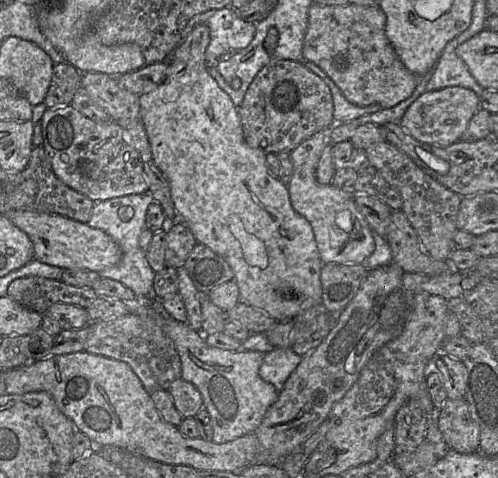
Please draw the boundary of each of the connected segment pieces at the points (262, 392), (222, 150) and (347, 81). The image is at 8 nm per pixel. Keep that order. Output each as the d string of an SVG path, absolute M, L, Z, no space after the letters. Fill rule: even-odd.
M140 306L130 314L151 317L173 341L180 356L181 380L192 384L199 391L203 409L209 413L213 428L211 442L225 444L256 431L278 398L275 387L259 376L265 353L245 350L231 352L210 347L201 332L193 330L187 323L163 317L151 306Z
M198 25L189 36L183 40L168 57L167 78L155 90L139 95L140 119L146 131L152 156L155 164L168 180L171 191L171 198L180 222L185 224L198 243L210 248L214 253L222 257L231 268L234 281L237 284L240 295L240 302L263 311L276 322L290 322L292 319L304 312L299 307L307 298L313 298L314 306L320 305L322 301L322 286L320 280L322 262L311 224L306 218L298 214L292 207L288 187L280 180L275 179L269 173L266 162L266 153L259 147L249 147L243 136L243 129L238 108L227 93L225 93L217 82L209 75L205 52L210 42L210 30L206 25ZM288 290L294 292L293 299L285 299L284 295Z
M312 4L303 56L321 68L352 104L366 107L378 104L391 109L407 100L419 78L400 61L386 36L387 17L379 7Z

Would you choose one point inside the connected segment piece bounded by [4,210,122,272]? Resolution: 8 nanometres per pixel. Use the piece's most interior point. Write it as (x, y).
(57, 240)

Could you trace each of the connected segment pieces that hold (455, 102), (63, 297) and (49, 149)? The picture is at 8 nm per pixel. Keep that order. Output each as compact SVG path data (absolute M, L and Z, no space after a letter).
M457 86L447 87L420 96L408 108L399 124L415 140L432 147L445 148L460 141L480 109L480 97L474 91Z
M24 277L12 281L7 296L40 314L55 303L88 308L98 297L92 288L75 287L45 277Z
M74 106L47 108L41 121L43 148L49 157L55 175L68 187L93 201L109 200L132 194L148 192L143 162L138 151L125 142L123 129L115 121L96 123L81 114Z

